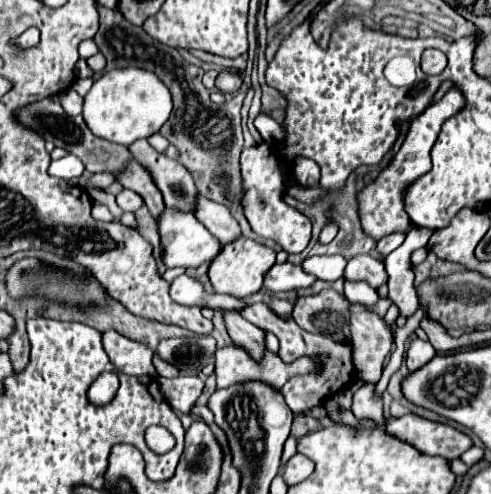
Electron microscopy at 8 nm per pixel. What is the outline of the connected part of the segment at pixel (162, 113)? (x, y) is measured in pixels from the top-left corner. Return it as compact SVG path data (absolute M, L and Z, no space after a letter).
M137 67L113 69L101 75L93 83L83 103L83 117L87 127L97 137L119 145L131 145L137 139L151 137L163 127L171 111L173 111L173 105L171 105L169 89L159 81L155 73L137 69Z

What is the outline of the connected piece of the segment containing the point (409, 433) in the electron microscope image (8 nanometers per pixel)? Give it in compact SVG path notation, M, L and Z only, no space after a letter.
M411 413L387 421L387 433L407 441L425 455L441 455L445 459L461 457L461 453L471 447L471 439L451 425L435 423Z

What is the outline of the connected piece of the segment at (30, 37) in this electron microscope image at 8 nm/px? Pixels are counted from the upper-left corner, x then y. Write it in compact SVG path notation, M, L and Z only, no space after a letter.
M35 27L27 29L23 34L21 34L15 42L21 49L31 49L39 43L39 31Z

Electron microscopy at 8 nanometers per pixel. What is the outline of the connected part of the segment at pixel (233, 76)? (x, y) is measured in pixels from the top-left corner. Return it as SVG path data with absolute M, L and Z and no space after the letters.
M221 71L215 85L219 87L221 93L233 93L235 87L241 87L241 79L237 73L227 73L227 71Z

